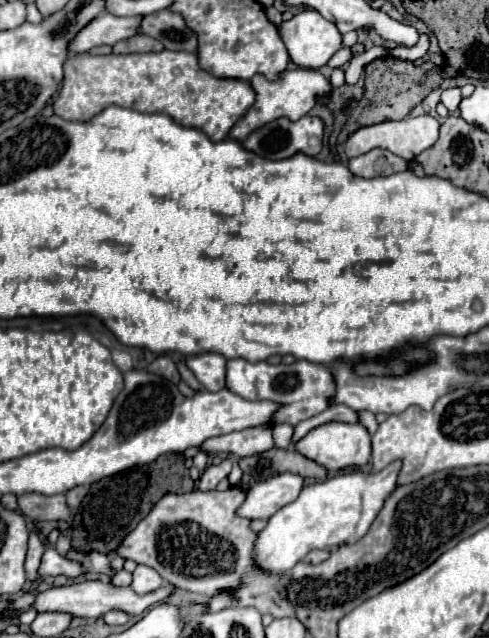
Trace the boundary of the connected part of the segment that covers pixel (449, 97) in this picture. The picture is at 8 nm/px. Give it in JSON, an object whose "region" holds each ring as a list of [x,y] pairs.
{"region":[[[456,87],[456,89],[446,89],[444,93],[442,93],[442,103],[444,103],[444,107],[450,111],[450,113],[454,113],[456,109],[458,109],[458,105],[460,105],[460,89]]]}

